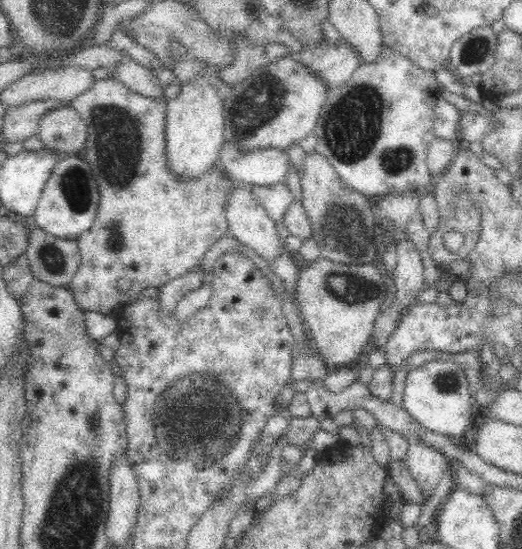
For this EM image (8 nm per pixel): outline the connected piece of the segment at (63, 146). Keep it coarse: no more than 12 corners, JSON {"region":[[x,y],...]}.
{"region":[[68,106],[48,112],[36,136],[64,156],[84,149],[87,127]]}

